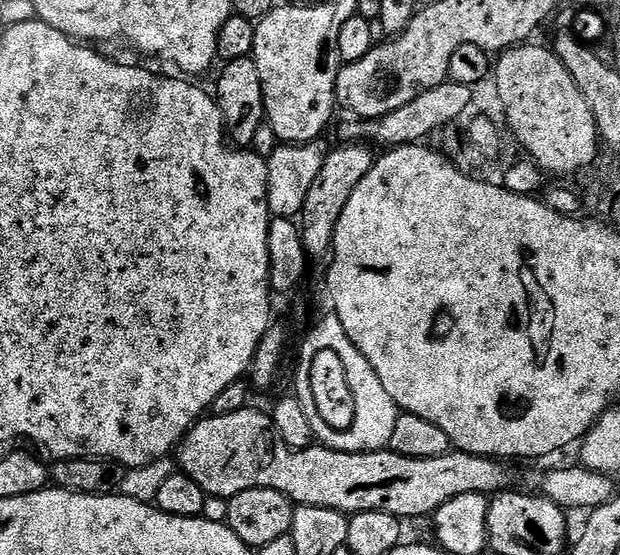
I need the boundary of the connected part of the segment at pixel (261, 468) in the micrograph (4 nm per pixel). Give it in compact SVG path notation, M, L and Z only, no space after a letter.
M245 408L238 412L230 412L229 414L212 414L205 416L196 425L180 439L178 447L178 466L186 475L190 476L190 480L194 480L194 484L198 484L198 488L202 488L205 495L214 498L223 498L225 500L238 496L238 492L246 492L254 488L270 488L274 492L282 492L296 506L313 506L314 508L330 508L337 510L349 516L361 514L362 512L370 512L371 510L385 510L390 516L401 520L407 518L424 518L435 515L438 508L442 508L442 504L446 504L450 500L454 500L454 496L466 496L467 494L482 494L485 496L495 496L509 489L508 481L511 480L512 474L507 470L503 461L494 458L483 458L477 454L466 454L463 452L449 452L442 456L434 456L430 460L414 460L410 456L398 456L390 449L371 450L365 454L355 454L354 452L342 452L341 450L330 450L323 444L313 444L306 450L290 450L283 445L279 438L276 437L276 430L272 427L271 417L267 413L264 414L260 410L252 410L253 408Z

